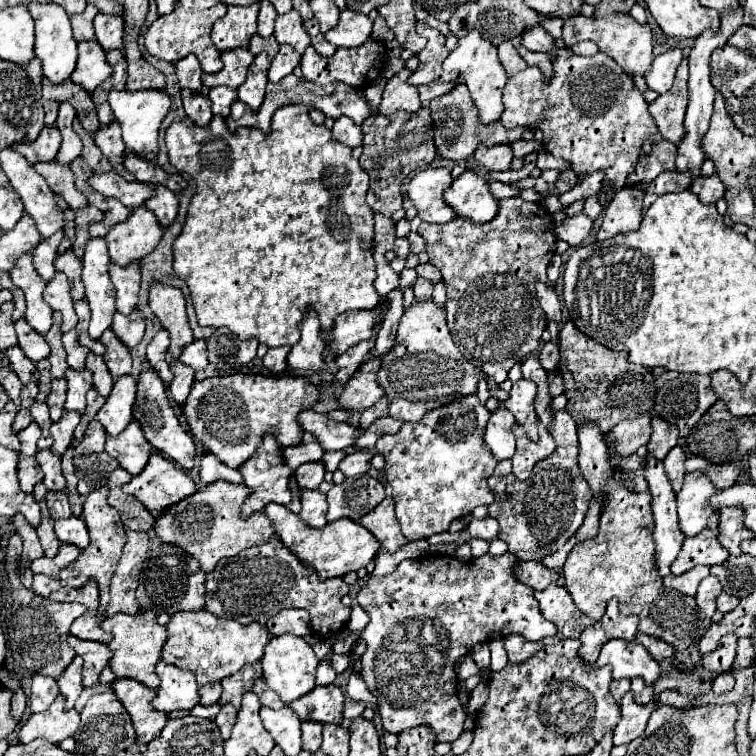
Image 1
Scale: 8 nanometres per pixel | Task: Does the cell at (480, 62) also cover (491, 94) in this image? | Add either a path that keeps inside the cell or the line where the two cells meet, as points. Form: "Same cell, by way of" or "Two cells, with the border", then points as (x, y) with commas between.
Same cell, by way of (484, 78)

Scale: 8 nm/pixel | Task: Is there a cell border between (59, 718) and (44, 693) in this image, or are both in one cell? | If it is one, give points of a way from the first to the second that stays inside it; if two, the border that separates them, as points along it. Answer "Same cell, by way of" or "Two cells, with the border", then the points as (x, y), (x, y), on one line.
Two cells, with the border (33, 714), (47, 711), (60, 694)

